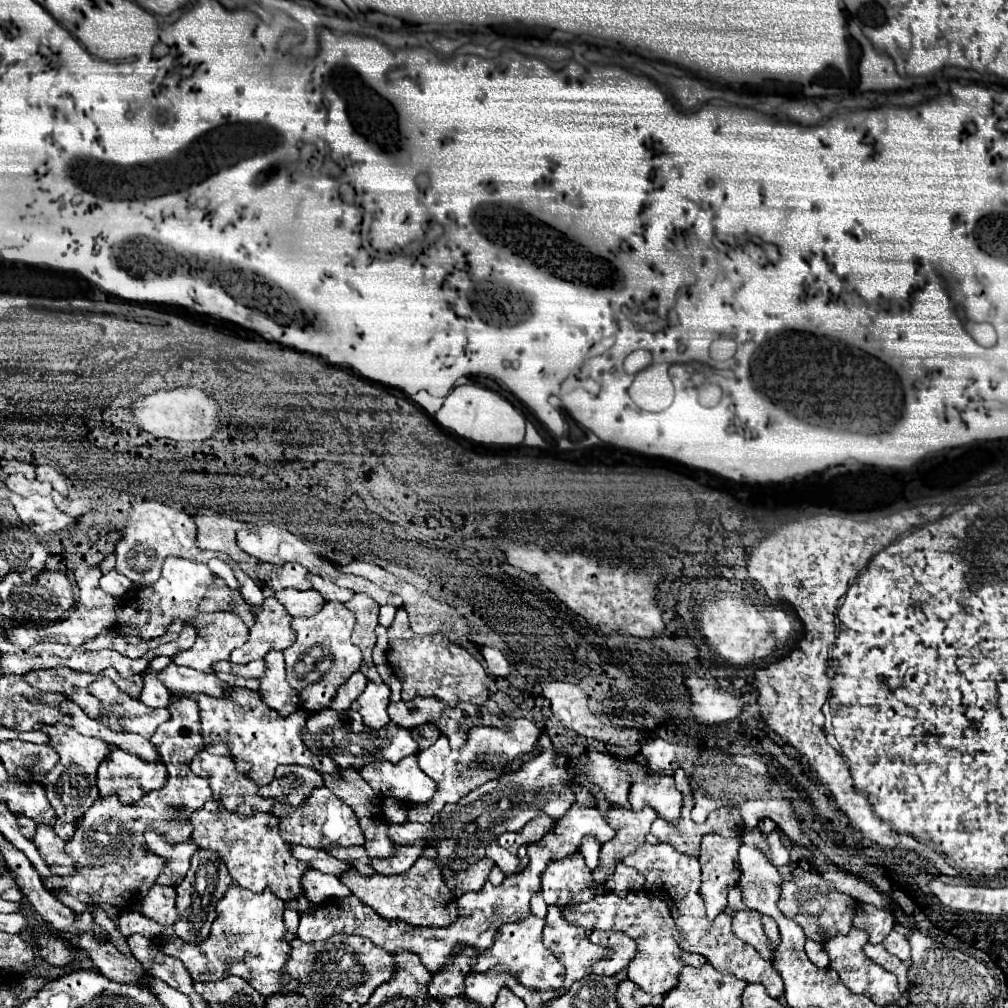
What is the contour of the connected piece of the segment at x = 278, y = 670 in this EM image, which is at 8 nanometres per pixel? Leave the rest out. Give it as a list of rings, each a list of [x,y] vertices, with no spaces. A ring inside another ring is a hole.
[[[270,651],[266,657],[266,673],[260,679],[260,693],[270,709],[278,711],[282,717],[302,709],[302,701],[296,691],[286,683],[286,665],[282,651]]]

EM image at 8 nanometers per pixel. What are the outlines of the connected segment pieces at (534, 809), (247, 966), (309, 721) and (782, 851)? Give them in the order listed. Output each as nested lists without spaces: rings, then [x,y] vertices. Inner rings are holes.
[[[542,751],[524,763],[518,771],[506,771],[498,779],[470,791],[462,801],[446,805],[434,819],[426,825],[422,823],[402,823],[388,825],[388,837],[396,845],[412,845],[422,841],[426,847],[434,847],[438,857],[434,859],[438,867],[450,867],[452,871],[462,871],[484,857],[488,841],[498,839],[504,831],[520,831],[538,813],[550,817],[562,817],[574,803],[572,783],[568,769],[554,763],[552,751]],[[468,825],[476,825],[476,833],[468,833]]]
[[[234,883],[224,899],[217,903],[216,911],[218,916],[212,923],[210,935],[202,943],[186,943],[178,937],[166,941],[162,937],[152,939],[152,945],[158,945],[158,949],[162,949],[170,957],[178,957],[186,965],[194,981],[220,981],[228,975],[238,975],[246,983],[250,983],[262,997],[270,997],[278,991],[298,991],[298,981],[282,971],[290,957],[290,943],[284,939],[286,927],[282,921],[282,899],[274,897],[270,889],[258,895]],[[230,959],[240,959],[240,963],[228,965]]]
[[[326,709],[326,711],[318,711],[318,713],[310,713],[310,717],[306,717],[306,729],[304,729],[304,741],[308,745],[310,751],[322,755],[326,753],[340,769],[352,767],[352,769],[360,769],[366,763],[384,759],[390,763],[398,763],[402,757],[406,755],[414,755],[418,753],[418,743],[412,739],[410,729],[398,727],[396,723],[388,723],[382,729],[370,729],[362,723],[360,713],[346,709],[346,711],[334,711],[334,709]]]
[[[772,833],[772,835],[768,835],[768,841],[770,841],[770,847],[772,847],[772,857],[770,855],[766,855],[774,865],[776,865],[776,869],[782,873],[782,877],[786,879],[786,881],[790,881],[792,879],[792,861],[790,861],[790,855],[788,855],[788,851],[786,851],[786,847],[780,843],[780,839],[778,839],[778,833]]]

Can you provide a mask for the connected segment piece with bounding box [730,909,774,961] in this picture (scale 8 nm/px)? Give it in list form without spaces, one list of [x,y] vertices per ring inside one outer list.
[[[734,909],[730,911],[732,915],[732,931],[734,935],[752,945],[764,959],[774,959],[774,953],[768,949],[768,943],[766,943],[766,935],[764,935],[764,929],[760,925],[760,913],[750,909],[750,911],[740,911],[740,909]]]

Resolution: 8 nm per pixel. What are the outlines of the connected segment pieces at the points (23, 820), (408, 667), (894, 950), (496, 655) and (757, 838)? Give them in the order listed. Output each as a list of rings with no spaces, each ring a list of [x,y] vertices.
[[[16,815],[16,821],[18,821],[18,827],[20,827],[20,833],[26,839],[30,839],[34,835],[34,831],[36,831],[36,823],[32,819],[28,819],[28,817],[22,817],[22,815]]]
[[[400,607],[392,625],[388,627],[388,651],[386,659],[402,683],[402,701],[412,701],[414,697],[434,697],[456,707],[462,701],[484,705],[492,693],[496,693],[496,683],[484,667],[460,645],[454,645],[446,635],[416,635],[408,625],[408,615]]]
[[[892,929],[890,935],[882,941],[882,945],[884,945],[884,949],[886,949],[888,953],[896,955],[896,957],[898,957],[900,961],[904,961],[906,965],[910,963],[910,945],[908,945],[908,939],[906,939],[900,931]]]
[[[480,647],[480,653],[486,661],[486,667],[488,671],[494,675],[494,677],[508,677],[510,673],[510,663],[508,659],[502,655],[502,651],[494,649],[494,647]]]
[[[750,829],[750,831],[744,831],[742,833],[742,841],[746,843],[746,845],[754,845],[756,849],[760,849],[760,851],[768,851],[768,841],[766,841],[766,837],[758,831],[758,829]]]

